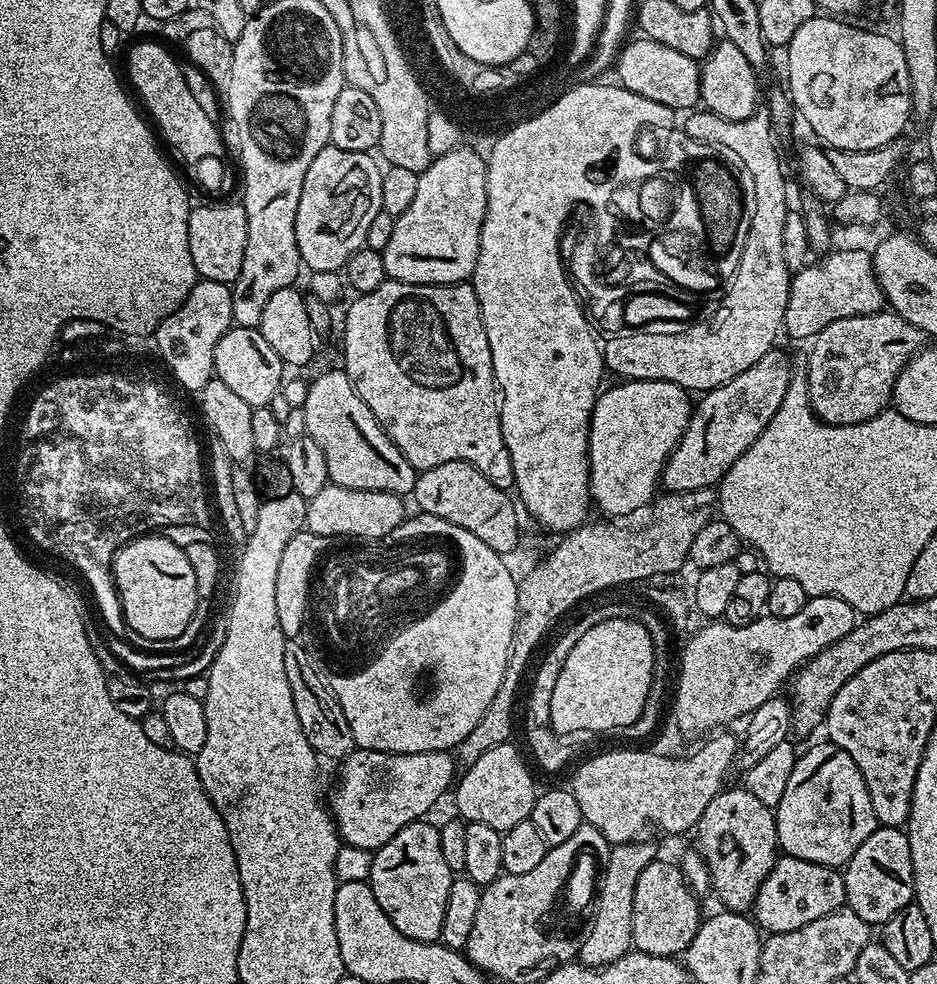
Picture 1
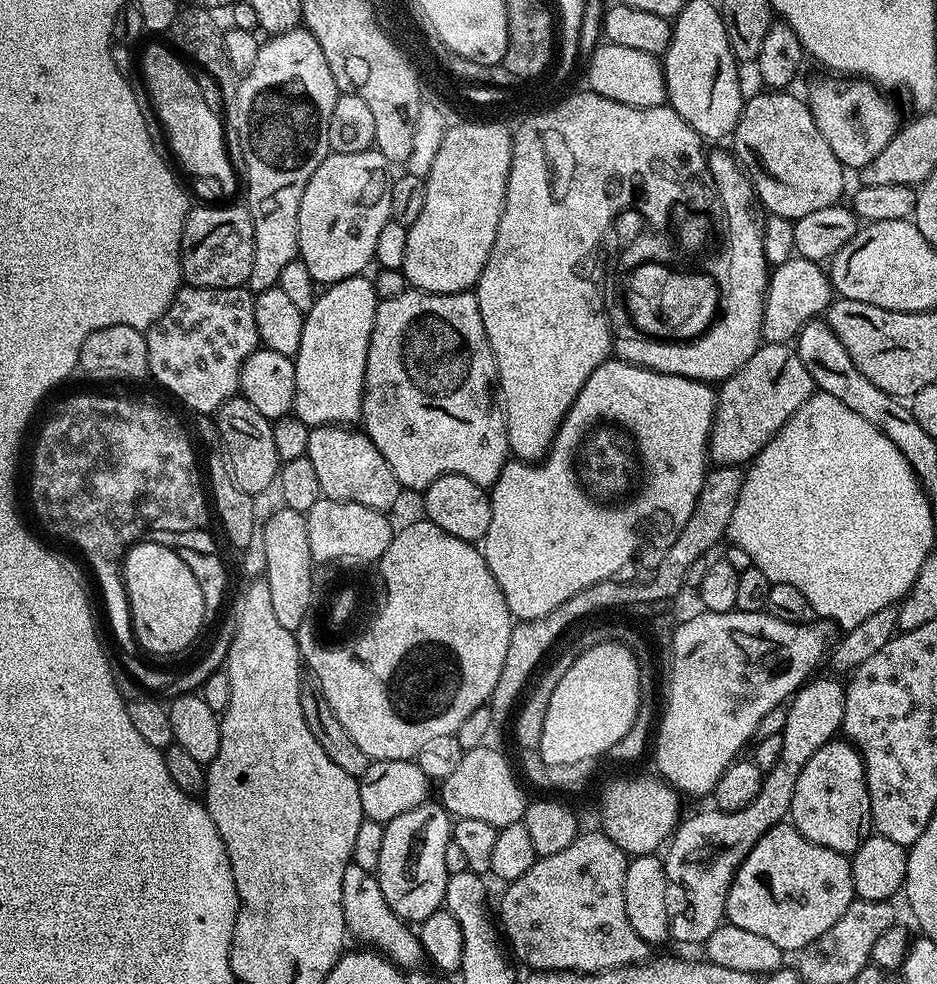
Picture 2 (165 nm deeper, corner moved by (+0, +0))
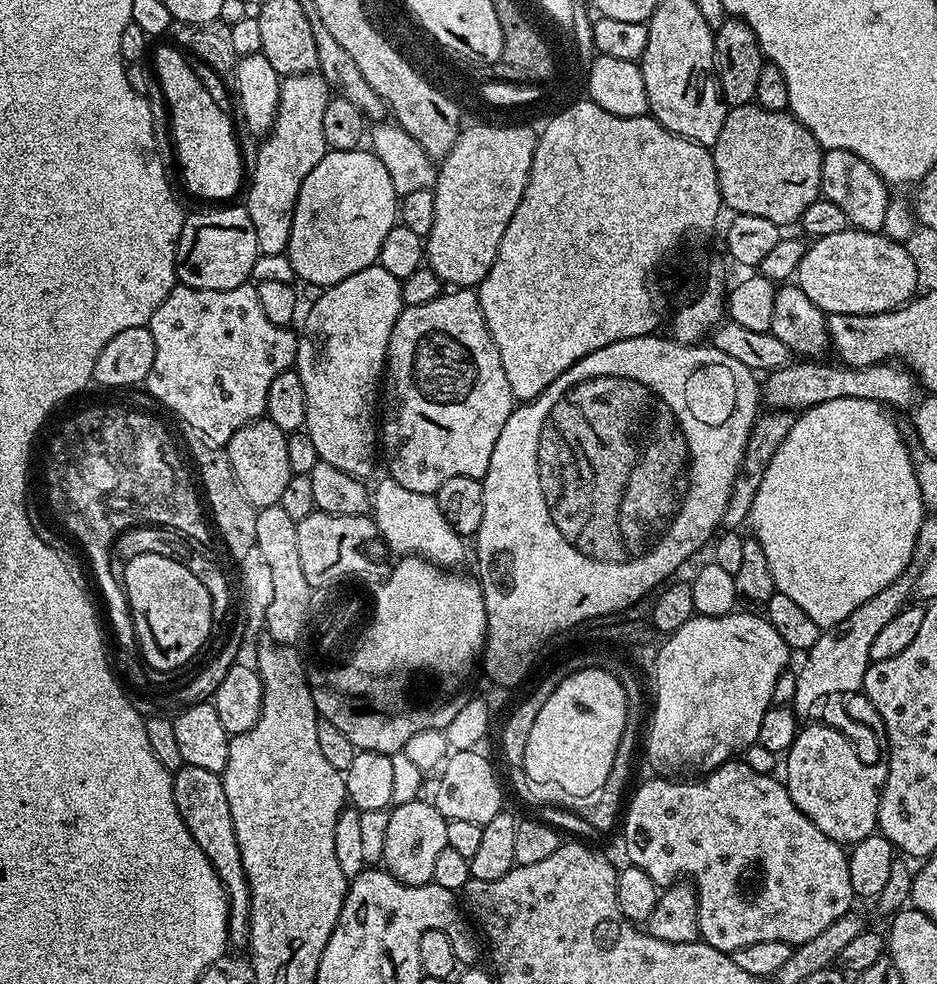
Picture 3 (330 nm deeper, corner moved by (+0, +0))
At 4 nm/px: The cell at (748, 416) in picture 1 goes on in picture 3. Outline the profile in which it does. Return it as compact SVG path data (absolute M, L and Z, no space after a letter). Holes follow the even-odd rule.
M789 362L785 368L767 373L765 380L768 381L762 384L763 403L769 404L767 407L772 410L803 410L822 402L834 402L834 398L858 398L908 410L917 399L918 381L899 363L885 362L865 368L849 368L836 362L820 363L824 362Z

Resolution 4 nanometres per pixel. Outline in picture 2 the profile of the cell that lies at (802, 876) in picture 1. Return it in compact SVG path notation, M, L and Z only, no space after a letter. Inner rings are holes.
M785 822L766 830L738 866L724 915L727 923L767 938L785 954L796 954L814 938L822 938L855 899L851 859L843 852L810 842Z

